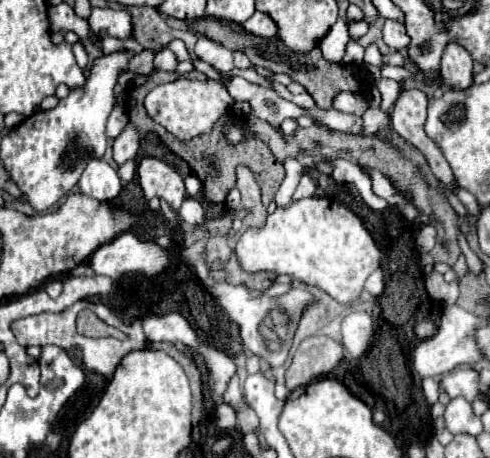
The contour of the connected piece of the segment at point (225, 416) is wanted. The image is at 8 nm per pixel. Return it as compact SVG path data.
M227 403L217 405L217 411L215 411L215 423L217 423L219 429L239 429L239 427L237 427L235 411L233 411Z

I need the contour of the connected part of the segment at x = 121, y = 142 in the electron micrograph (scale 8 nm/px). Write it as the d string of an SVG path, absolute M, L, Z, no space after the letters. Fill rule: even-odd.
M127 125L123 133L113 143L113 159L117 165L123 165L125 161L133 159L139 149L139 133L133 125Z

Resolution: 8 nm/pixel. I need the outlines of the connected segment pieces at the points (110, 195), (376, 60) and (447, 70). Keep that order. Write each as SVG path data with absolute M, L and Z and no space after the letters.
M91 159L79 179L79 191L93 199L111 201L121 191L121 179L109 163L103 159Z
M369 45L369 47L365 49L365 63L383 69L383 57L381 57L381 53L379 53L379 49L377 49L375 45Z
M455 41L447 43L441 59L441 73L445 83L449 83L453 89L459 89L459 91L467 89L473 77L471 69L473 69L473 59L465 51L465 47L461 47Z

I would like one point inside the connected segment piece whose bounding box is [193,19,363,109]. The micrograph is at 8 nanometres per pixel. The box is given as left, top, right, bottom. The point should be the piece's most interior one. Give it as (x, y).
(323, 80)

